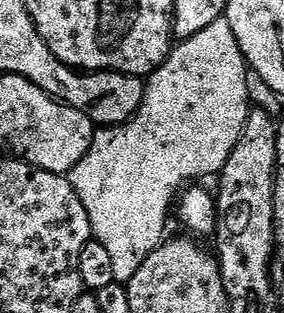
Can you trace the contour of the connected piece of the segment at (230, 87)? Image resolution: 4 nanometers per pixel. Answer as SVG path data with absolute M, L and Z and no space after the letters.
M220 19L215 25L207 25L207 29L195 33L195 37L180 40L169 52L165 63L148 76L145 96L136 115L118 127L100 128L83 161L69 172L69 183L75 193L79 193L83 209L87 209L93 238L109 250L118 283L128 285L131 277L139 273L139 265L143 265L143 261L161 246L167 235L165 222L169 219L169 202L178 198L182 188L190 181L201 181L204 175L220 176L227 165L227 157L231 157L245 132L251 110L249 79L250 72L229 22Z

